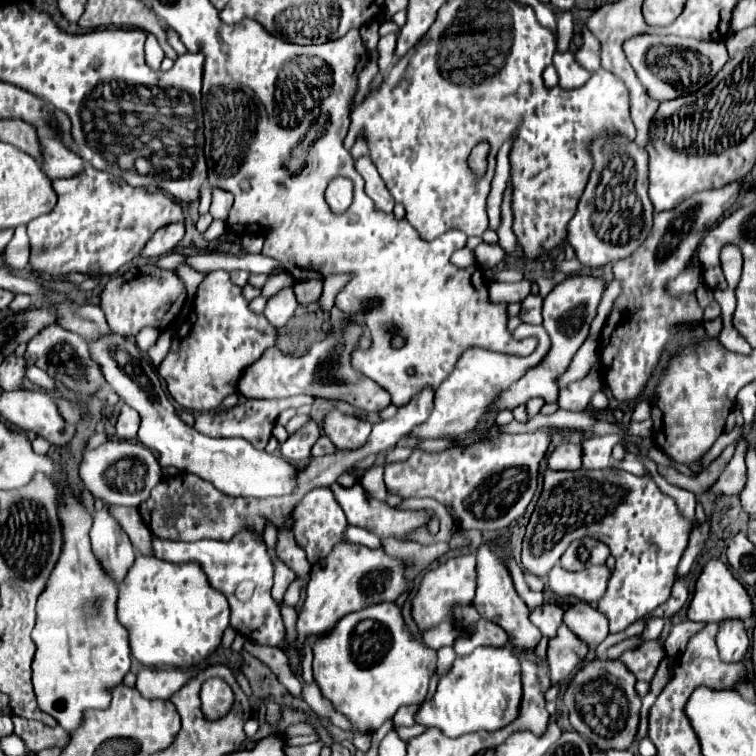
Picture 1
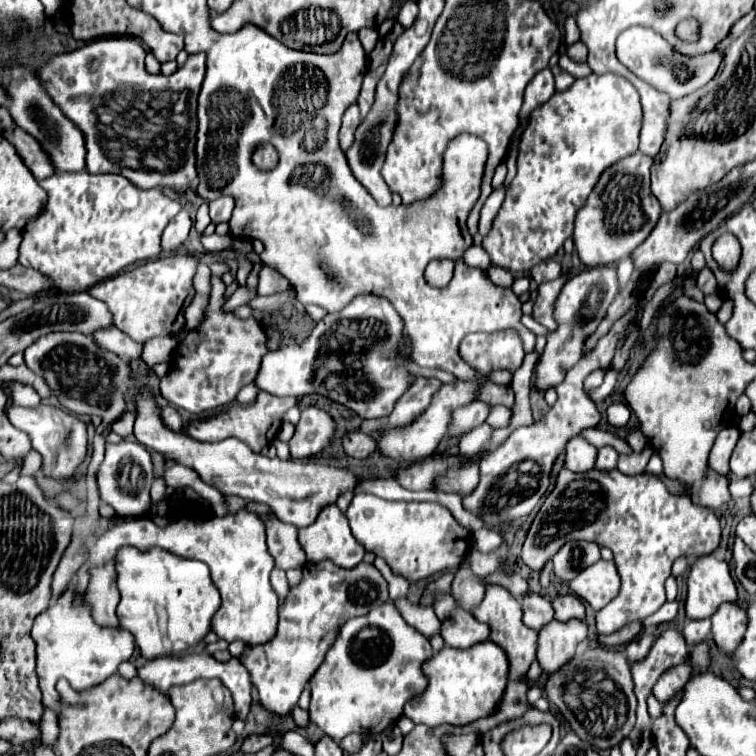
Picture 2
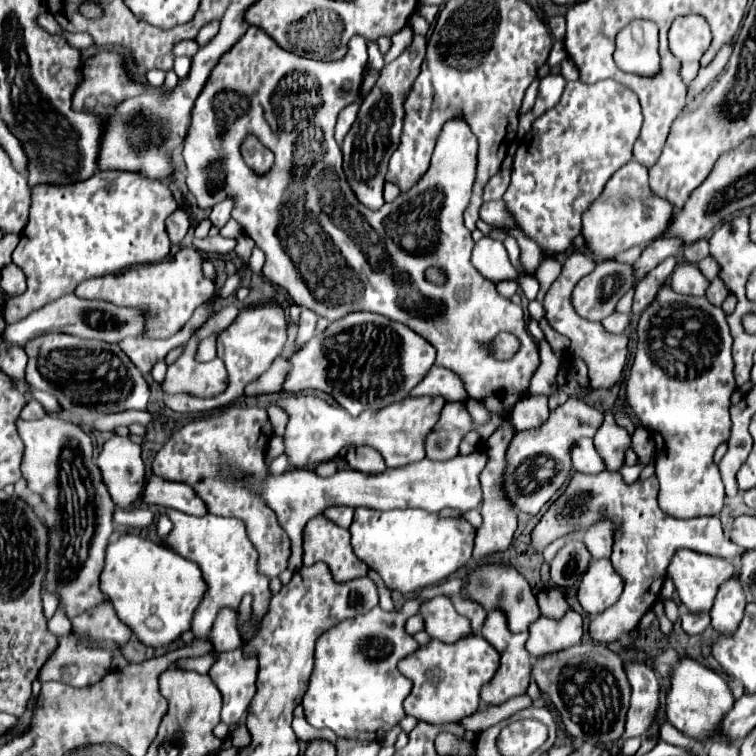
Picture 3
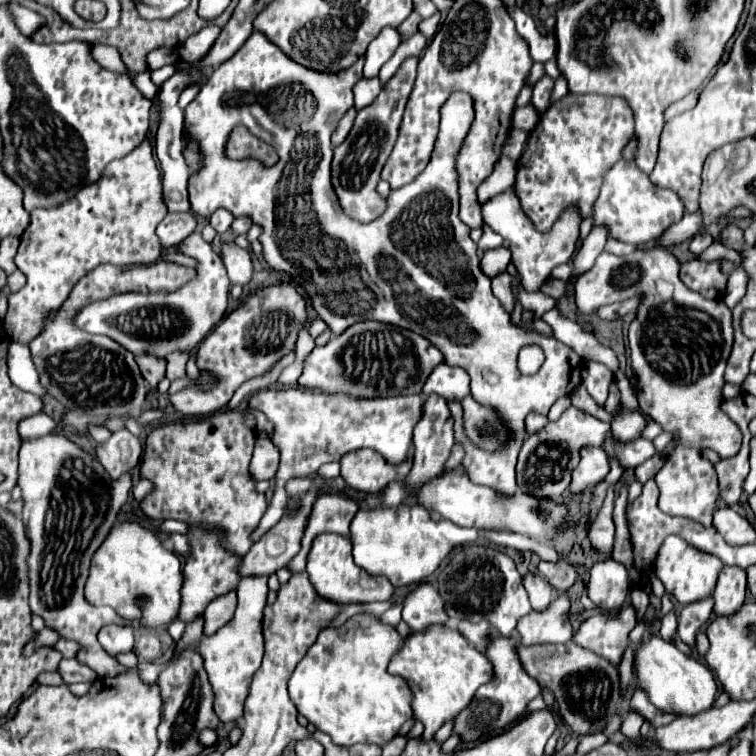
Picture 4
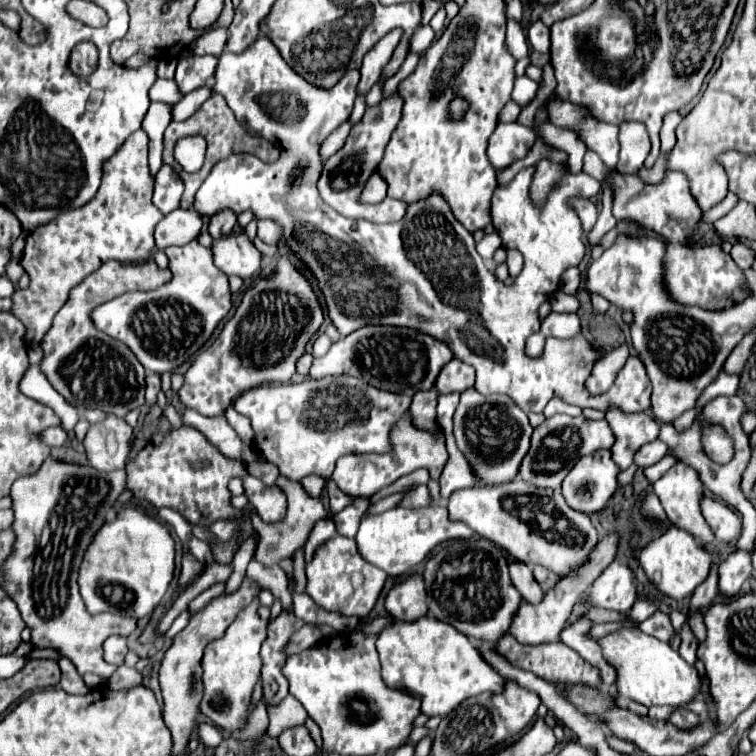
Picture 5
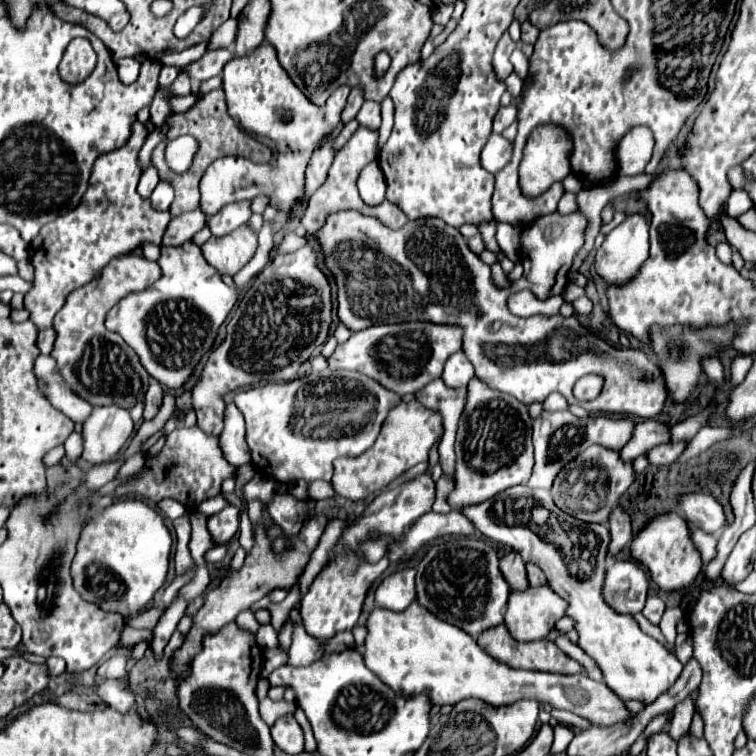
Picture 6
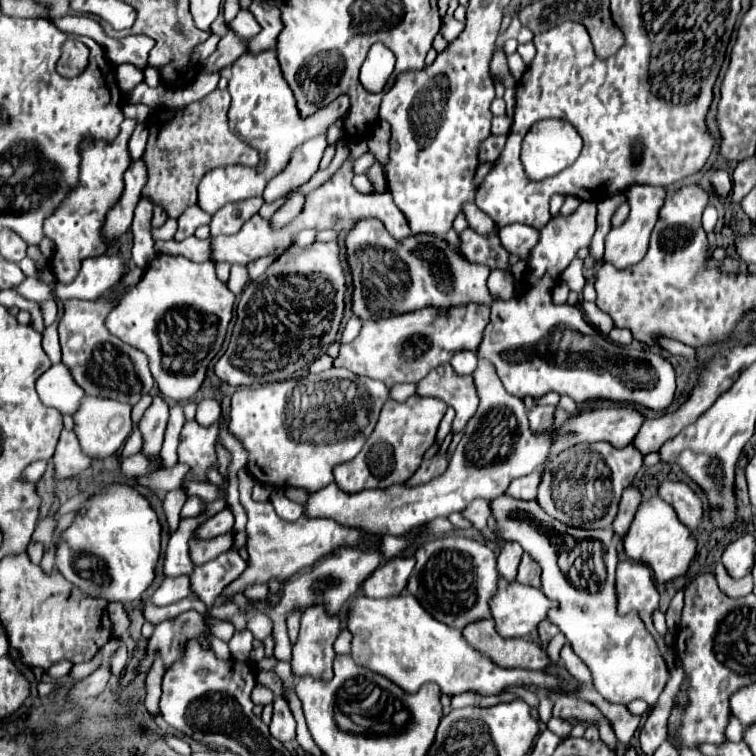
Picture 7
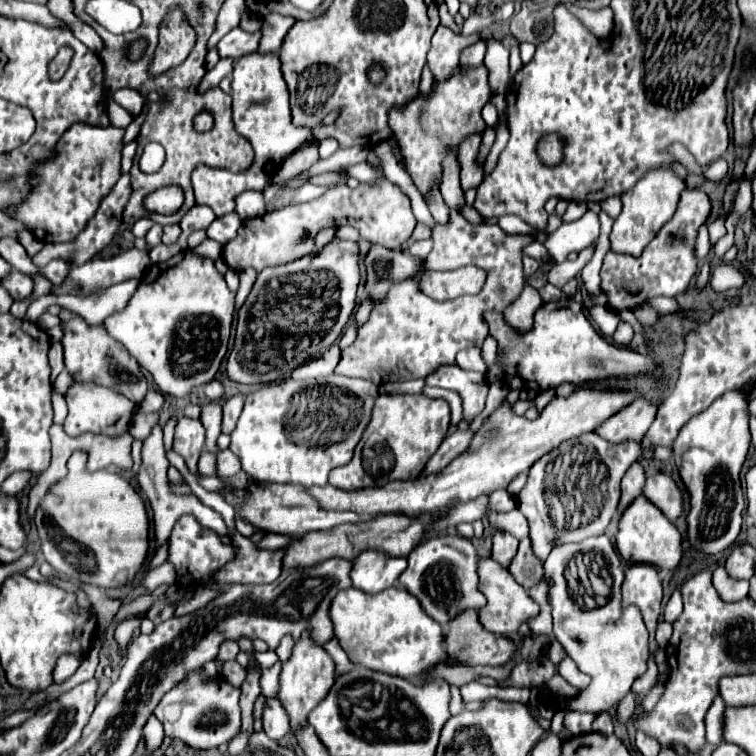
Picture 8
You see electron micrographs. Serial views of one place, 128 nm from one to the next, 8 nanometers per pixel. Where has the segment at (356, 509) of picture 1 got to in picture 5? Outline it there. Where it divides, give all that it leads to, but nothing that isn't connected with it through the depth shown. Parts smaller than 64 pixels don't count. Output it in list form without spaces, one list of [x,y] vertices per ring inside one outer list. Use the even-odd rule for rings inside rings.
[[[426,506],[426,508],[394,508],[376,516],[364,516],[360,530],[356,534],[356,546],[360,556],[382,568],[388,576],[396,578],[418,566],[428,552],[452,538],[472,538],[474,530],[462,526],[462,522],[450,522],[444,506]]]

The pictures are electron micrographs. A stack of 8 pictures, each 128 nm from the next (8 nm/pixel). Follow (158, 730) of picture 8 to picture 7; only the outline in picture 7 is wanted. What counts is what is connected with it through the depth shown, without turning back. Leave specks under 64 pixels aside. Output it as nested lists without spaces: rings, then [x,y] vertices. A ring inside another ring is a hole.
[[[156,658],[146,678],[146,708],[152,716],[158,714],[158,702],[162,694],[162,676],[164,676],[164,664],[160,658]]]

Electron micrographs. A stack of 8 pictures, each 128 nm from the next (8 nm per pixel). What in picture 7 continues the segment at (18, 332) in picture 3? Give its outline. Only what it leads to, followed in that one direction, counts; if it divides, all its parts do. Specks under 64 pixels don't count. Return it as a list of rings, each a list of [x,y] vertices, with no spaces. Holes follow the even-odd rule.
[[[158,254],[146,268],[142,280],[118,302],[118,306],[108,314],[106,328],[110,334],[118,336],[122,342],[142,350],[148,356],[148,366],[158,382],[160,392],[172,400],[186,400],[202,386],[206,368],[210,360],[222,348],[228,322],[232,318],[234,308],[234,294],[228,290],[224,282],[218,280],[214,262],[196,264],[186,256],[172,256],[172,254]]]

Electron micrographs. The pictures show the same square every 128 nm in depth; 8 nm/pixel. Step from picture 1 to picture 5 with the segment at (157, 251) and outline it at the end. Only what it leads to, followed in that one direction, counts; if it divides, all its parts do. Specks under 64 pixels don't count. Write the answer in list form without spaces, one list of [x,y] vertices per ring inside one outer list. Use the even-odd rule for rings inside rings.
[[[178,208],[172,214],[164,216],[156,226],[156,248],[164,250],[166,246],[182,246],[194,240],[202,230],[202,218],[194,210]]]

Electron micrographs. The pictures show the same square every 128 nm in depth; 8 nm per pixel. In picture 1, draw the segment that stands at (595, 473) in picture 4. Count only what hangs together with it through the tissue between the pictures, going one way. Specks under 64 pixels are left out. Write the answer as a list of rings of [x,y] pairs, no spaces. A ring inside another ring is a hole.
[[[560,444],[552,450],[552,454],[546,460],[548,468],[552,470],[578,470],[582,464],[582,450],[580,444]]]

